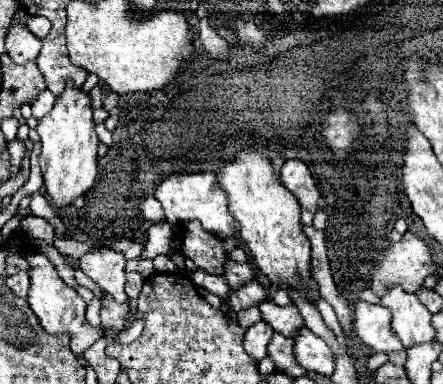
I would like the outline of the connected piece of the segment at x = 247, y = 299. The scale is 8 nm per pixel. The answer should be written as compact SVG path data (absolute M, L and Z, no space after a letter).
M251 280L249 284L243 284L243 286L237 288L237 290L231 288L231 292L229 292L229 296L227 296L227 302L229 302L229 306L231 306L235 312L239 312L241 308L257 306L257 304L259 304L261 300L265 300L265 298L267 298L265 288L263 288L257 280Z

